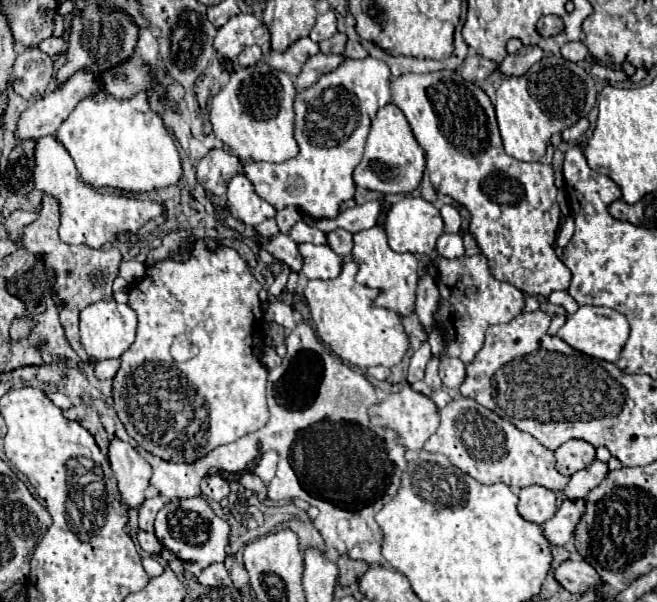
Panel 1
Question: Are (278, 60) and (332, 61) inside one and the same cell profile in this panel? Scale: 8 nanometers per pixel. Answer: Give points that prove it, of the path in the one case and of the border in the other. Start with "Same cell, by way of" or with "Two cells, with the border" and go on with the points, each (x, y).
Two cells, with the border (297, 76), (300, 74), (300, 71), (302, 71), (302, 69), (304, 68), (306, 61), (310, 57), (313, 57), (314, 55), (317, 55), (321, 52)

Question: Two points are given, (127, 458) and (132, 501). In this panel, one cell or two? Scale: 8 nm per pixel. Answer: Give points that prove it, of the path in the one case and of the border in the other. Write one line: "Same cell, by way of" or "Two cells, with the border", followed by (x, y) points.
Same cell, by way of (127, 480)

